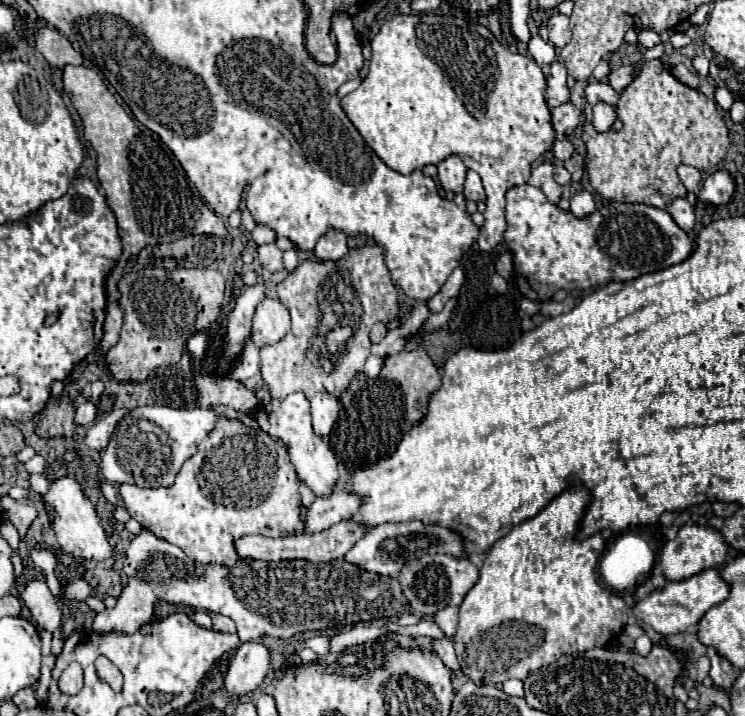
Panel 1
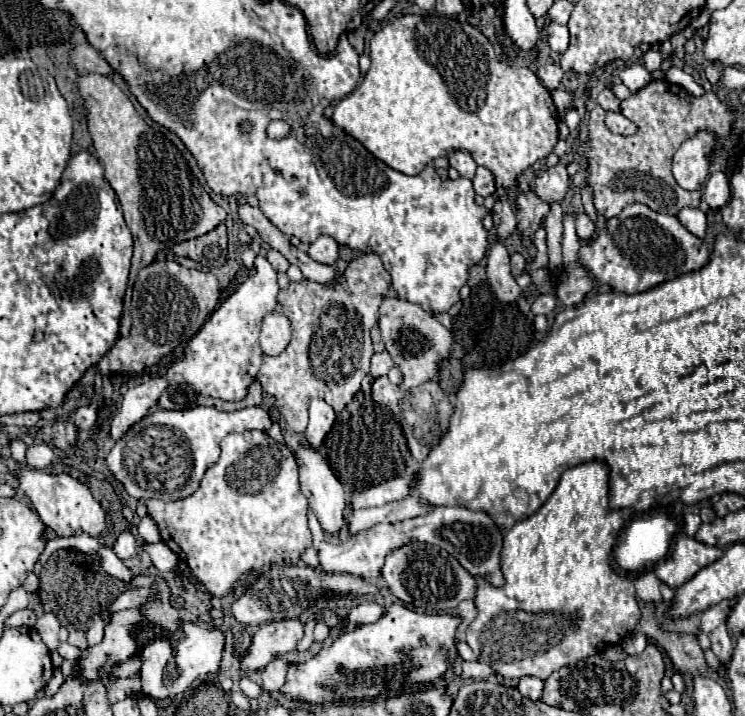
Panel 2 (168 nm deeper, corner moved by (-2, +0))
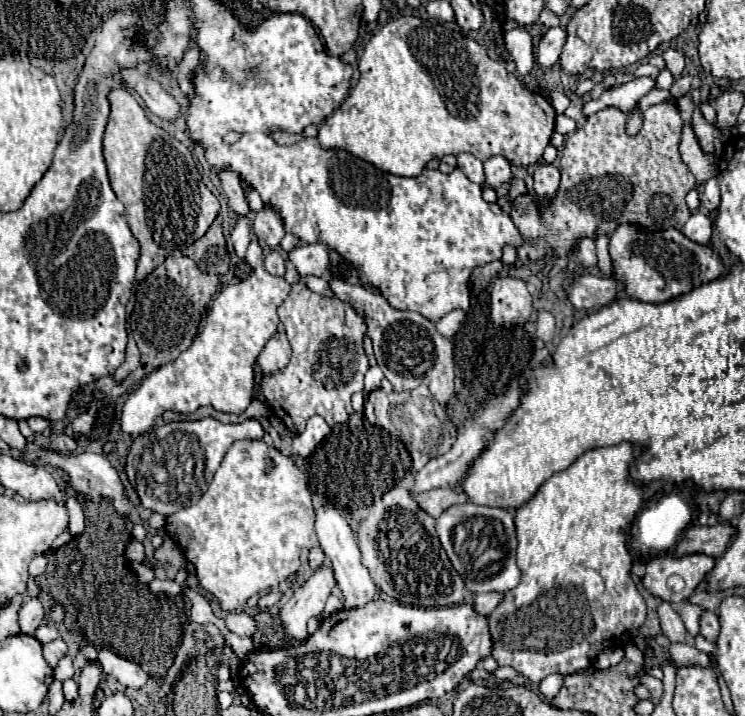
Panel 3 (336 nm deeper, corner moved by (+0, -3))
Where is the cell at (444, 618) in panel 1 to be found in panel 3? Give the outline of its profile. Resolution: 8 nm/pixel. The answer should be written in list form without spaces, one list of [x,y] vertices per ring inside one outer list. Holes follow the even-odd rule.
[[[487,592],[487,594],[475,594],[473,596],[473,604],[475,604],[475,610],[483,616],[491,614],[491,610],[495,610],[495,606],[503,600],[503,594],[501,592]]]

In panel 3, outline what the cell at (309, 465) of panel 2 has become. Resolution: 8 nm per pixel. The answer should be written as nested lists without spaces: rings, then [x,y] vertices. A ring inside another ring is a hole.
[[[335,506],[319,508],[317,516],[315,516],[315,532],[317,532],[317,538],[319,538],[319,544],[321,544],[323,552],[327,554],[327,558],[333,564],[335,580],[337,580],[337,586],[341,588],[341,592],[343,592],[345,608],[347,610],[349,608],[363,608],[367,602],[371,602],[375,598],[377,586],[371,580],[367,568],[361,564],[361,552],[359,552],[359,546],[355,542],[355,534],[349,528],[347,520],[343,518],[343,514]]]

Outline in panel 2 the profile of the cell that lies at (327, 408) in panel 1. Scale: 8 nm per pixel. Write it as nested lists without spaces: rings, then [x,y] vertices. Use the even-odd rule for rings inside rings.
[[[313,399],[309,405],[309,425],[305,429],[305,439],[311,447],[319,447],[325,435],[331,431],[335,421],[335,411],[323,399]]]

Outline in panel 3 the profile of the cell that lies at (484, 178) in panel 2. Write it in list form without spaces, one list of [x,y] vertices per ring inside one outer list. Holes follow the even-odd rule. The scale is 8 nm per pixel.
[[[491,156],[489,160],[483,162],[485,164],[485,186],[491,186],[491,188],[499,188],[501,184],[509,182],[513,178],[511,174],[511,164],[507,162],[507,158],[503,156]]]

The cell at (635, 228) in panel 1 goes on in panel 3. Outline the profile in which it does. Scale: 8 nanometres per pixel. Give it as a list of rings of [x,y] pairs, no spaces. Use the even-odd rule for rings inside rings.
[[[621,224],[609,242],[609,252],[613,260],[615,280],[623,284],[623,290],[631,298],[637,298],[641,302],[669,302],[725,274],[725,264],[713,248],[685,238],[675,228],[669,228],[665,232],[645,232],[637,226]]]

